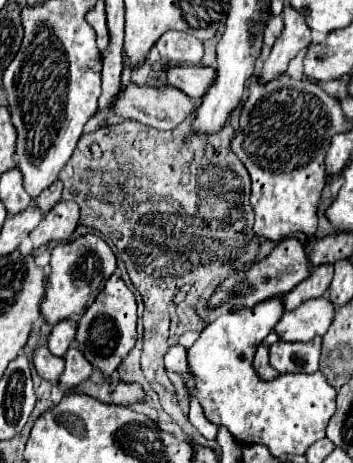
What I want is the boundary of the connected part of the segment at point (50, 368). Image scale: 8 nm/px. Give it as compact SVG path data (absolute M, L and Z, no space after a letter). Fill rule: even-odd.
M37 346L33 348L33 356L31 356L31 364L35 368L35 372L49 380L51 384L57 382L57 376L61 376L61 358L53 358L47 352L47 346Z

